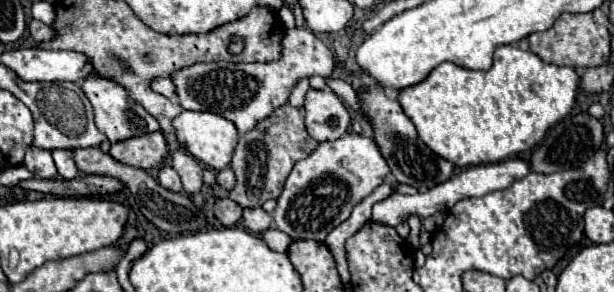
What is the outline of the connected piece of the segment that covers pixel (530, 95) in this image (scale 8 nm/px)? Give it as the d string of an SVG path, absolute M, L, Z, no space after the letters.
M507 44L495 50L491 70L477 72L455 66L453 62L443 62L419 84L399 90L397 100L409 120L415 124L419 138L441 158L453 162L459 168L465 168L475 164L501 162L517 152L531 150L555 122L571 112L577 86L579 76L573 68L545 64L537 54L519 50L515 44Z

